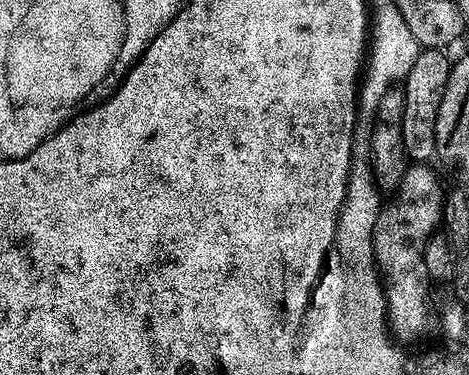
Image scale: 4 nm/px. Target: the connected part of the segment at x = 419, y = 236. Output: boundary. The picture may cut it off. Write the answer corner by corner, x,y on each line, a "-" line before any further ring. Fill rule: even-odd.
411,166
403,172
393,194
395,197
379,209
372,240
375,267
381,277
383,297
387,300
385,324
390,335
403,345
421,339
431,324
433,284
427,275
423,255
427,239
436,235
444,217
445,188
439,185
431,166

